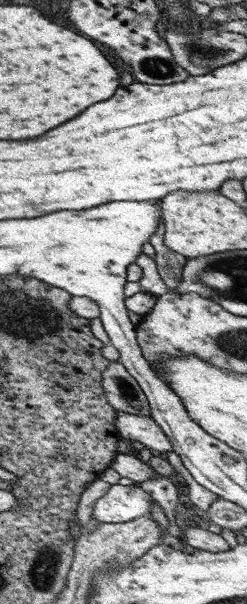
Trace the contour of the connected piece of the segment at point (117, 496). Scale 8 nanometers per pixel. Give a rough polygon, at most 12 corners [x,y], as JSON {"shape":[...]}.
{"shape":[[114,484],[92,506],[100,523],[150,515],[139,486]]}

